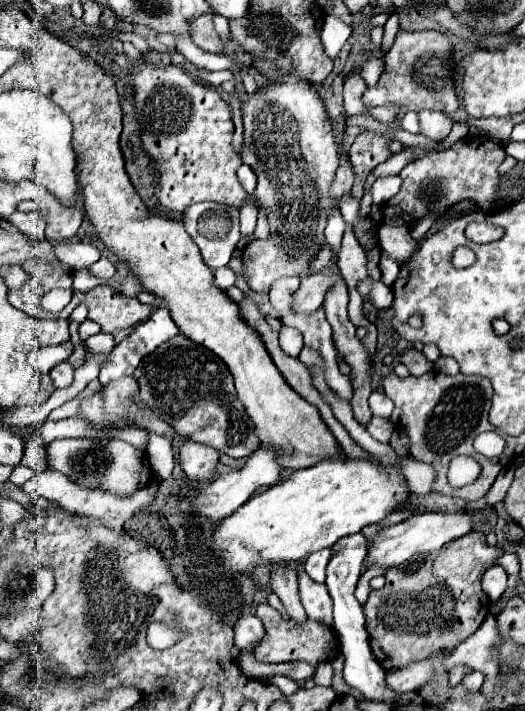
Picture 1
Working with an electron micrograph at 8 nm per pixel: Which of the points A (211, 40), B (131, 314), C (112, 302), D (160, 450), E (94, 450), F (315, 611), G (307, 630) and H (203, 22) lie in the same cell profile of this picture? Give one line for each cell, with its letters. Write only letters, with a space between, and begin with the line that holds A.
A H
B C
D
E
F
G

